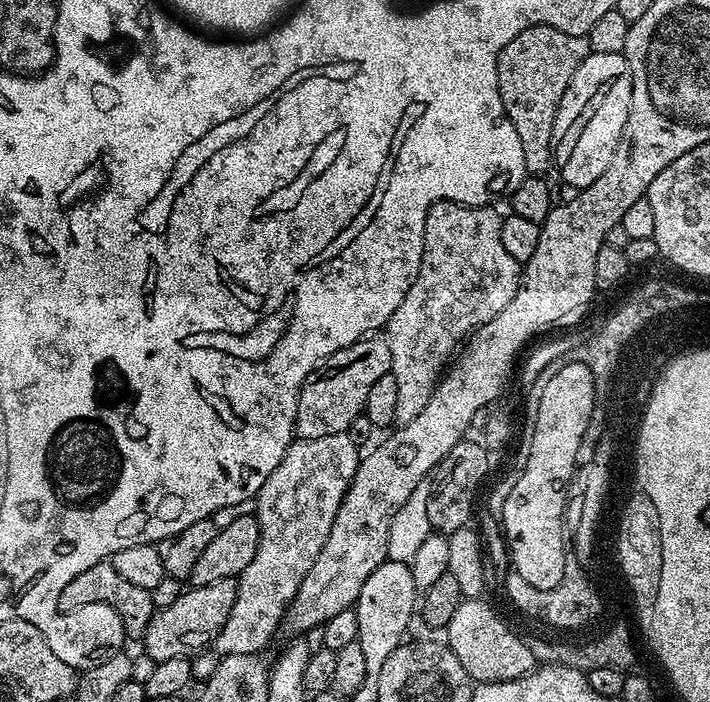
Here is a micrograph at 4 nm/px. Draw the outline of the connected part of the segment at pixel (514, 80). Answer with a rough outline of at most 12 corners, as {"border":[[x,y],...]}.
{"border":[[549,24],[498,54],[525,169],[553,167],[555,115],[590,53]]}

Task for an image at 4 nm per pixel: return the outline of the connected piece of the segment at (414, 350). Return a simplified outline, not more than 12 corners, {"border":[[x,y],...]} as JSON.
{"border":[[440,200],[386,325],[397,425],[520,289],[502,216]]}

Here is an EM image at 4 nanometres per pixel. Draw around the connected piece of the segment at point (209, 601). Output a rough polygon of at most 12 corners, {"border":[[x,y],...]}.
{"border":[[236,580],[189,587],[152,615],[142,641],[155,662],[209,647]]}

